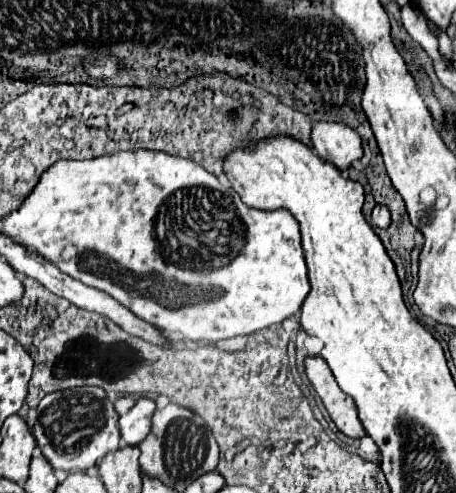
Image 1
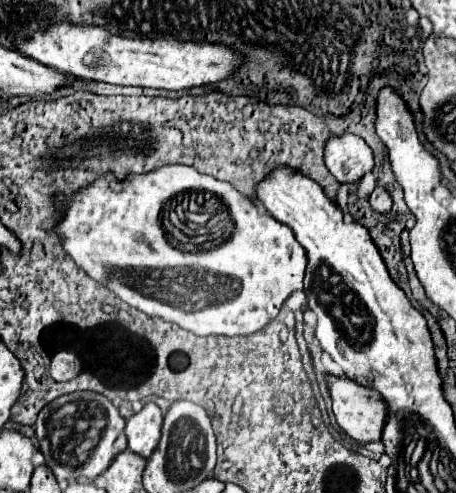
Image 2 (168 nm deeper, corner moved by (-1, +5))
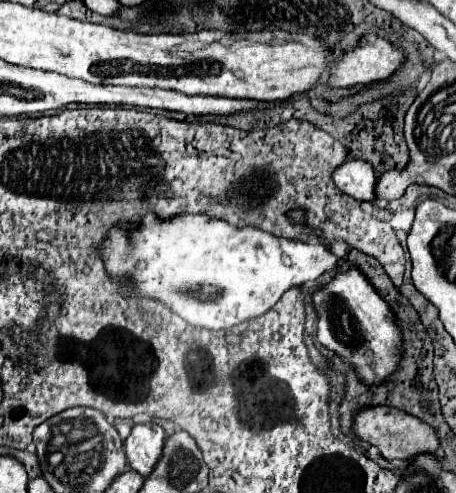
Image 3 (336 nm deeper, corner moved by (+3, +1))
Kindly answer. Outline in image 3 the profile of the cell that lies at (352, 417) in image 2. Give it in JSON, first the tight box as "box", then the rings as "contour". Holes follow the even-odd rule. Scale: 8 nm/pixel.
{"box":[352,406,438,460],"contour":[[[364,406],[354,414],[354,422],[352,422],[352,434],[358,436],[360,440],[376,446],[380,450],[380,454],[386,460],[408,460],[414,458],[420,452],[436,452],[438,448],[438,438],[436,432],[424,424],[422,420],[392,408],[392,406]]]}

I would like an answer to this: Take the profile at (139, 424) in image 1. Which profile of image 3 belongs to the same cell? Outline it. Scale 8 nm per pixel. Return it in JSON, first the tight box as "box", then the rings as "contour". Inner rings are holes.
{"box":[124,422,166,476],"contour":[[[156,422],[134,424],[130,436],[124,440],[124,450],[128,456],[130,468],[140,472],[142,476],[148,476],[156,460],[160,458],[164,438],[166,438],[166,432]]]}

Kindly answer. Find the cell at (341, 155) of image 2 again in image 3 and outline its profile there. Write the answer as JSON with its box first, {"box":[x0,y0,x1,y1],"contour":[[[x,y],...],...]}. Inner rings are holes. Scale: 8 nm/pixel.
{"box":[332,158,376,202],"contour":[[[354,158],[346,160],[346,164],[340,164],[332,172],[332,180],[340,192],[356,198],[358,202],[372,202],[376,198],[374,196],[376,176],[366,160]]]}

